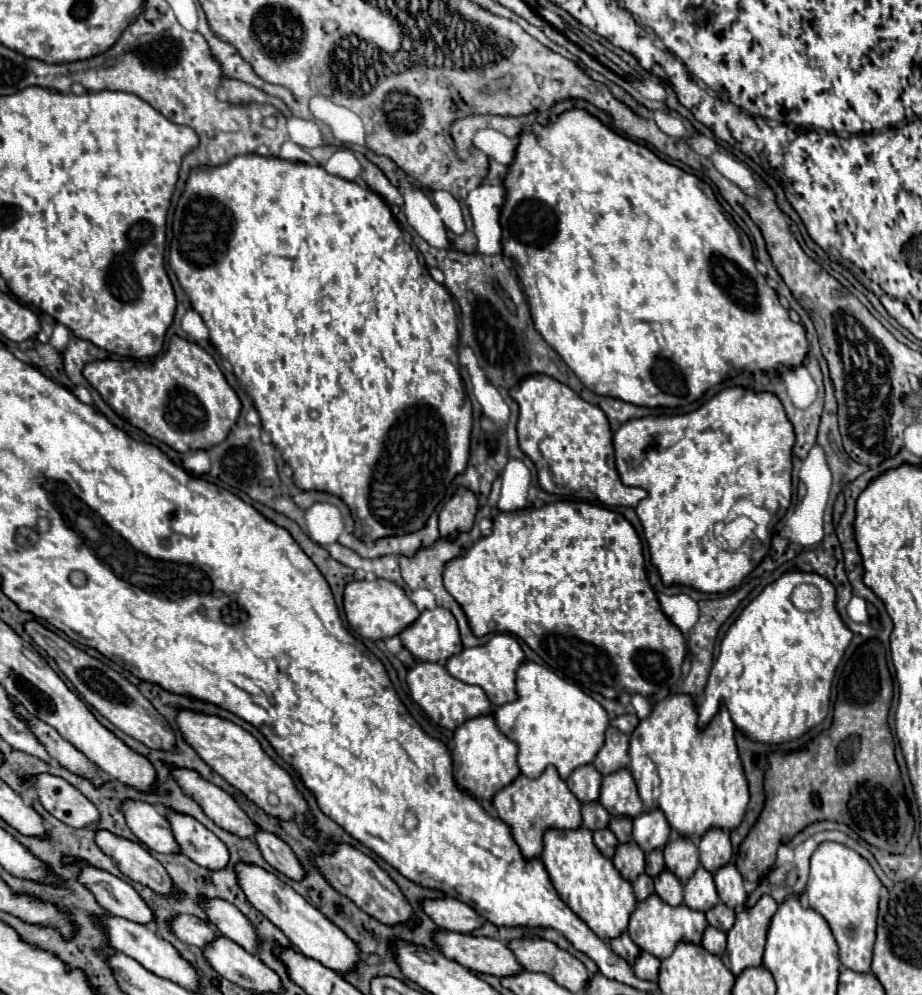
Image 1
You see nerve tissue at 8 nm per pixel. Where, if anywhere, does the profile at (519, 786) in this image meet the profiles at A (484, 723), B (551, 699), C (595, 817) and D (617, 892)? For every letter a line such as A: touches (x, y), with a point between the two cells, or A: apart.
A: touches (503, 787)
B: touches (543, 771)
C: touches (581, 814)
D: touches (556, 829)

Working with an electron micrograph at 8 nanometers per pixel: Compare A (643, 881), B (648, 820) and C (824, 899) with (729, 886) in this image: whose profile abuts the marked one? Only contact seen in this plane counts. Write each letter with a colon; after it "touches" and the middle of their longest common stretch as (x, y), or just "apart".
A: apart
B: apart
C: apart

